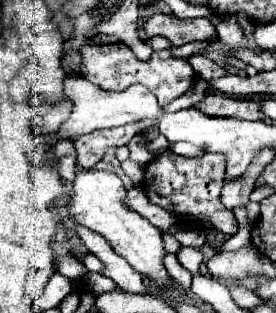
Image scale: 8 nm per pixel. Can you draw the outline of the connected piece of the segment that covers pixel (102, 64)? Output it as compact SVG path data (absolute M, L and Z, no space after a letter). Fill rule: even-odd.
M86 42L80 46L82 68L80 74L102 90L126 90L132 84L148 86L156 96L159 105L164 108L170 102L185 94L196 80L192 66L184 58L176 58L170 50L158 50L148 60L138 60L126 44L94 44Z

